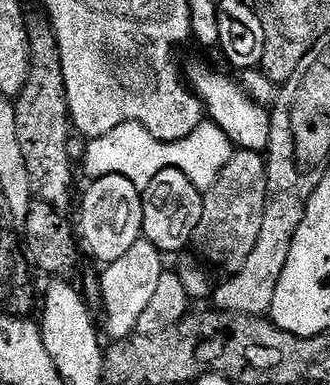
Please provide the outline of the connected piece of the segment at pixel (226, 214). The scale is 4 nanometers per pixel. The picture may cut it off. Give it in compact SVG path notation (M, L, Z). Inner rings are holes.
M234 150L227 165L211 185L211 189L203 195L203 217L199 217L199 225L193 234L192 250L197 250L213 267L222 267L225 273L236 273L247 265L247 257L251 257L251 249L255 249L255 241L259 241L259 232L263 229L263 213L267 201L267 173L265 172L265 155L260 151Z

